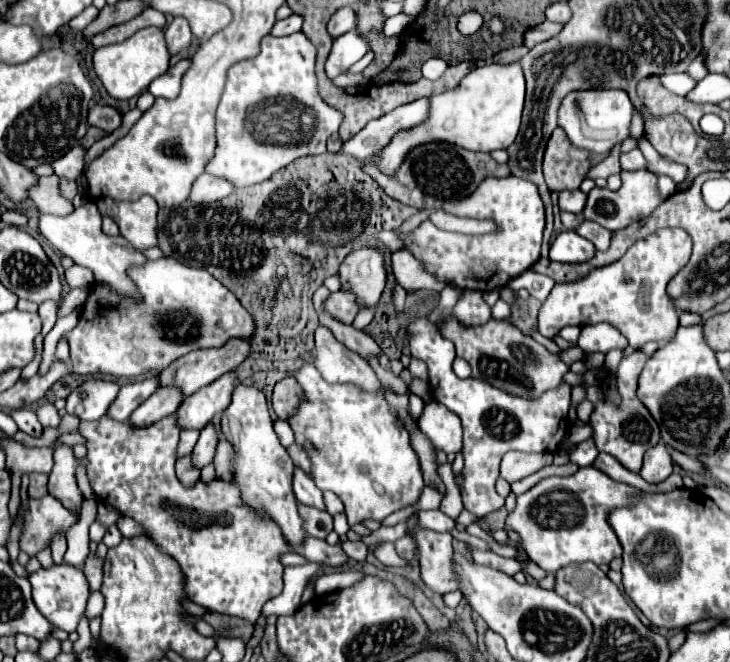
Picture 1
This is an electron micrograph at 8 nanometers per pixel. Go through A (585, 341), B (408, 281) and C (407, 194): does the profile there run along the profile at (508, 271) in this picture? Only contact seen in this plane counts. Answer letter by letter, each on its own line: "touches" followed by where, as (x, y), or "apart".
A: apart
B: touches (424, 266)
C: touches (474, 189)

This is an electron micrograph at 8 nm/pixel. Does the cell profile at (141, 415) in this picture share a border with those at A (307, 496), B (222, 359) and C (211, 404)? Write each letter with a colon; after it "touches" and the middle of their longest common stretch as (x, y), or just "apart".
A: apart
B: touches (176, 386)
C: touches (179, 405)

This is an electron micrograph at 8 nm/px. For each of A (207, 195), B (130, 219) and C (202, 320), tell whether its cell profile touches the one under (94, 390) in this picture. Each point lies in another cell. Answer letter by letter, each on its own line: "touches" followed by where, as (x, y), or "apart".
A: apart
B: apart
C: touches (106, 376)

